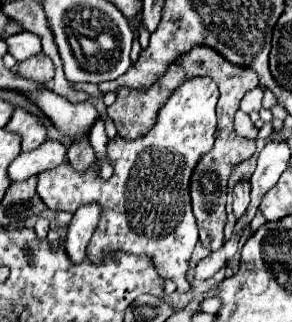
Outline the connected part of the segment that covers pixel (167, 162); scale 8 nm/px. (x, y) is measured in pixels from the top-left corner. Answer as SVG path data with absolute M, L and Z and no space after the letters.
M198 77L194 81L184 83L176 93L168 99L168 103L158 113L158 123L150 133L136 141L124 141L122 137L116 137L108 143L108 157L114 165L114 175L108 181L102 181L96 175L96 165L92 165L86 173L76 173L68 163L58 165L56 169L44 171L38 175L38 187L36 193L44 201L48 209L54 211L68 211L74 213L80 205L98 201L102 205L102 219L96 227L90 245L88 245L88 257L90 261L102 261L102 253L110 249L128 249L132 253L148 253L160 273L162 279L172 279L180 293L186 293L190 289L188 283L188 265L194 251L194 245L198 243L198 227L196 219L192 215L190 207L190 175L200 161L204 153L208 153L214 145L214 133L216 133L217 116L216 105L218 102L218 89L216 83L208 77Z

